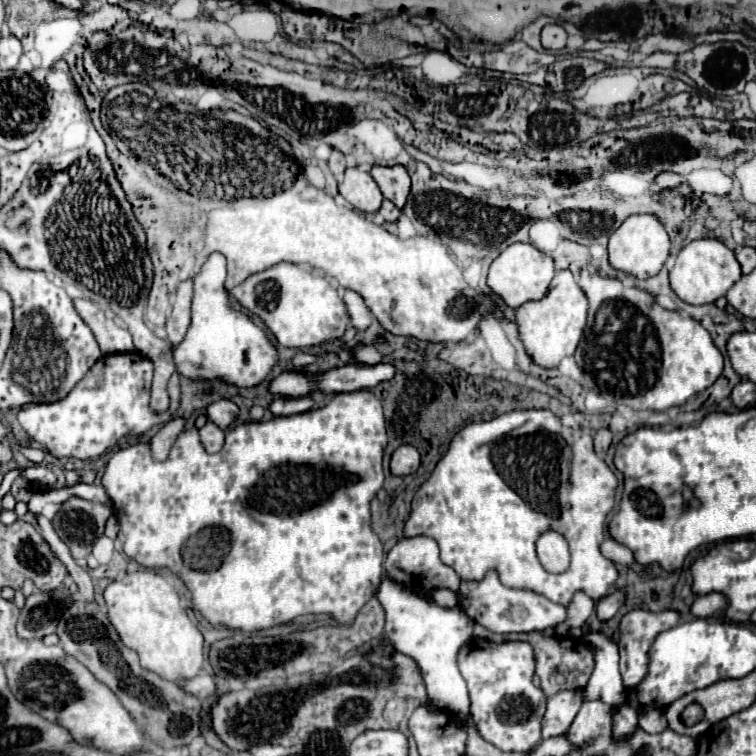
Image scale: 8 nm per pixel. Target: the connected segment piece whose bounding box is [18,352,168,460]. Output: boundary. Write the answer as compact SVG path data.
M142 354L102 356L64 400L54 404L28 404L18 410L18 420L26 434L56 458L98 458L122 436L142 436L150 428L168 422L168 412L148 414L150 384L152 362Z

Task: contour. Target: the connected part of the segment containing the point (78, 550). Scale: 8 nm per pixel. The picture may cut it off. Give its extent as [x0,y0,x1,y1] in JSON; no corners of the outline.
[54,498,112,560]

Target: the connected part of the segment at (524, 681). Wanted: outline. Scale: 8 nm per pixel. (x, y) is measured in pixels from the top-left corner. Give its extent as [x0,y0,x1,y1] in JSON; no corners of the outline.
[458,638,546,754]

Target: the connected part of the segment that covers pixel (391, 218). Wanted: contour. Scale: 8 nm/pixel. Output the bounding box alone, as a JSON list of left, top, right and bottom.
[378,200,400,222]

